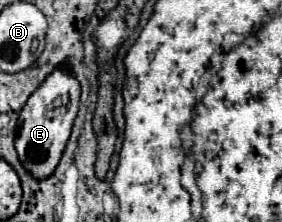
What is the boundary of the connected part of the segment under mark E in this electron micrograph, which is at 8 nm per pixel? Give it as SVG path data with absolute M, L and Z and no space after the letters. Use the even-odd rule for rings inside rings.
M62 65L60 69L54 69L42 81L42 85L28 97L28 101L20 113L20 119L18 119L16 151L20 155L22 165L26 167L26 171L32 177L36 177L36 179L50 177L54 173L54 169L58 167L58 161L60 161L66 141L70 137L72 123L78 113L78 105L80 105L80 83L76 81L72 69L68 69L66 65ZM58 99L62 101L62 105L56 109L48 109Z

